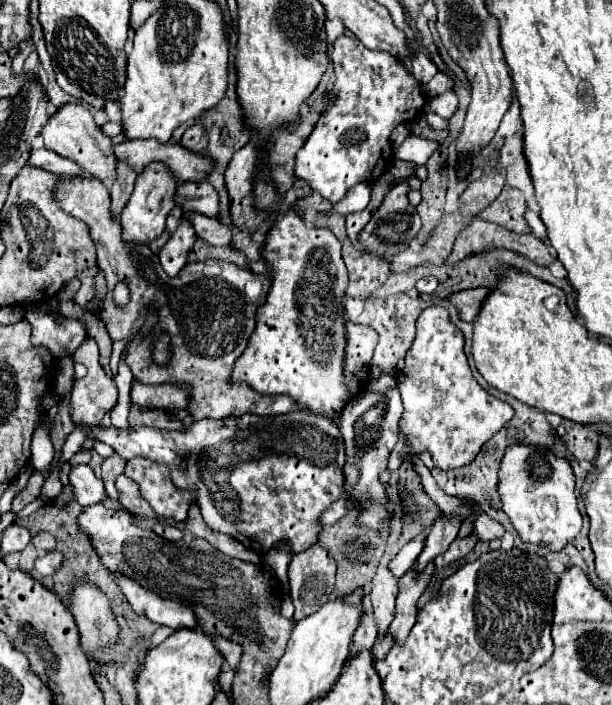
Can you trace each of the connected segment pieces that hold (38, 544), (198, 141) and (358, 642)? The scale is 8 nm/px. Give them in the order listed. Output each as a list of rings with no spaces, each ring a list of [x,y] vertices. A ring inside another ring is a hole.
[[[39,532],[33,536],[33,544],[39,552],[47,552],[47,550],[53,550],[55,548],[55,536],[49,534],[49,532]]]
[[[195,122],[193,126],[189,126],[185,130],[185,134],[181,136],[179,142],[181,142],[183,148],[187,148],[187,150],[191,150],[195,154],[201,154],[205,150],[205,146],[207,146],[207,136],[205,136],[203,126],[199,122]]]
[[[369,608],[361,616],[361,624],[354,633],[349,656],[356,656],[361,652],[361,648],[371,648],[375,644],[375,640],[377,640],[377,626],[375,626],[375,620],[373,620],[373,612]]]

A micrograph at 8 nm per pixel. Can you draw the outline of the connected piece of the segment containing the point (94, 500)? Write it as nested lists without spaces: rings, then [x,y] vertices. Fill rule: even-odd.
[[[71,466],[69,480],[75,488],[75,502],[79,502],[81,506],[93,506],[107,498],[103,482],[95,476],[95,472],[89,466]]]

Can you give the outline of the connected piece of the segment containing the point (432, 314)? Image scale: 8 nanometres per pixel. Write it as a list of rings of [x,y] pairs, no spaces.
[[[441,306],[425,308],[417,318],[417,336],[405,356],[405,368],[397,376],[397,388],[403,398],[403,420],[399,442],[389,458],[393,472],[409,456],[405,440],[415,454],[429,450],[437,468],[453,470],[473,462],[481,446],[513,418],[513,408],[491,396],[473,378],[463,352],[463,334],[449,322],[449,312]]]

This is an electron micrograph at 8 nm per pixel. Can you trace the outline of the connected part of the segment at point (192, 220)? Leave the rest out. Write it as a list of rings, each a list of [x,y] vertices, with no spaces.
[[[185,212],[181,216],[181,220],[189,220],[189,224],[193,224],[197,238],[213,244],[213,246],[229,246],[231,242],[231,230],[223,224],[219,224],[217,218],[209,218],[205,214],[197,214],[197,212]]]

